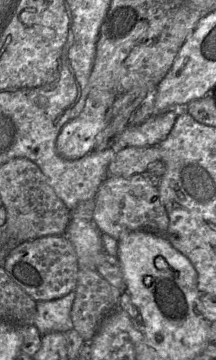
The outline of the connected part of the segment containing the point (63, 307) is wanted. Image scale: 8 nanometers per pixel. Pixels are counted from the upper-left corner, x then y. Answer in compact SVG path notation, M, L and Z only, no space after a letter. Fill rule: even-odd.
M72 291L62 298L37 301L35 326L42 336L51 332L67 333L73 328L71 309L75 299Z

